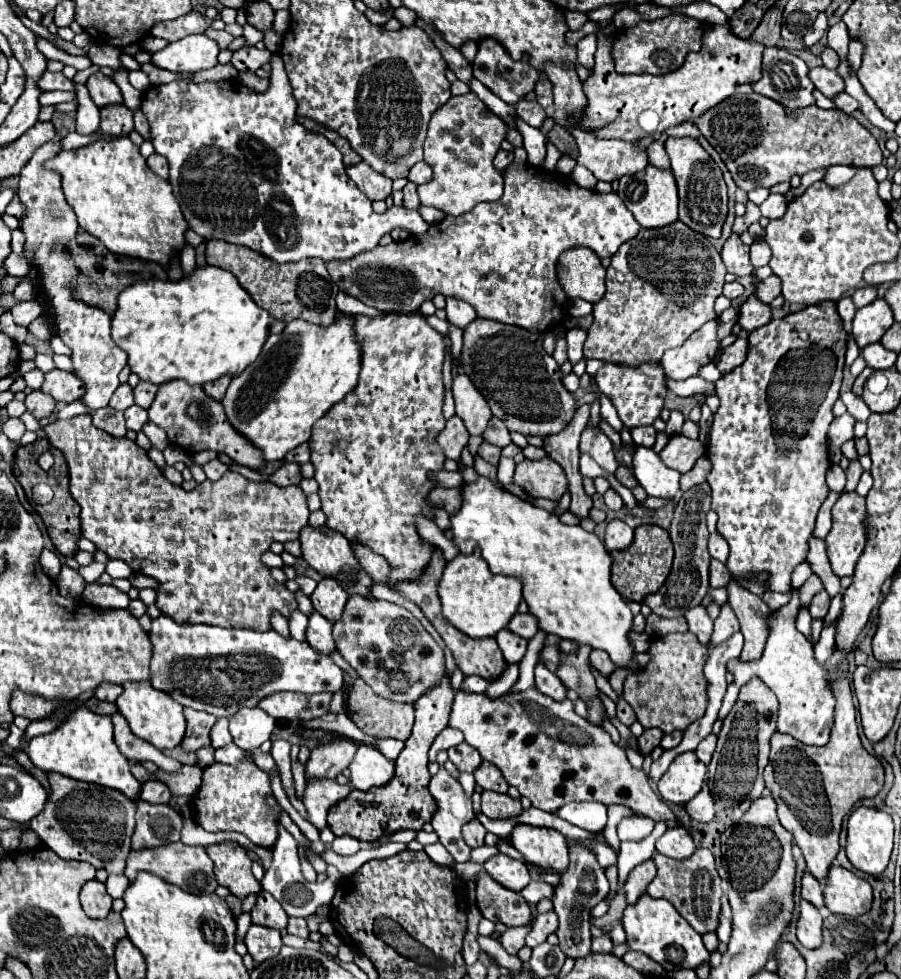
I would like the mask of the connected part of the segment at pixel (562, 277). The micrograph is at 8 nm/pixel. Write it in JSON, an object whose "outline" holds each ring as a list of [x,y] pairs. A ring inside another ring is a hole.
{"outline":[[[589,247],[565,251],[557,263],[557,275],[569,299],[597,303],[605,295],[605,267]]]}

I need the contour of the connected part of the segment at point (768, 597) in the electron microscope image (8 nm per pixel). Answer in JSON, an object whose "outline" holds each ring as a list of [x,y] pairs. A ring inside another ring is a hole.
{"outline":[[[765,591],[765,593],[763,593],[763,601],[765,601],[767,607],[771,607],[773,611],[775,611],[777,607],[787,605],[789,599],[791,599],[791,593],[789,593],[789,595],[777,595],[777,593],[773,593],[773,591]]]}

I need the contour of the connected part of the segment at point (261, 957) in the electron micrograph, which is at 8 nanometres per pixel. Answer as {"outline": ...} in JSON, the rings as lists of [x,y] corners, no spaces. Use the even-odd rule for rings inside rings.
{"outline":[[[251,925],[243,941],[245,941],[251,957],[255,959],[255,963],[271,959],[283,947],[281,933],[277,929],[269,929],[269,927],[261,927],[261,925]]]}

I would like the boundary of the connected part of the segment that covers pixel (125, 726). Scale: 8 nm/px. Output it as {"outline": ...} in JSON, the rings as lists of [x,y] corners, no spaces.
{"outline":[[[115,713],[113,717],[113,725],[115,725],[115,743],[119,747],[119,751],[129,759],[129,761],[153,761],[159,769],[167,771],[167,773],[175,773],[179,771],[183,765],[177,759],[171,759],[167,755],[163,755],[159,749],[155,749],[151,743],[139,739],[129,723],[125,721],[125,717],[121,713]]]}

